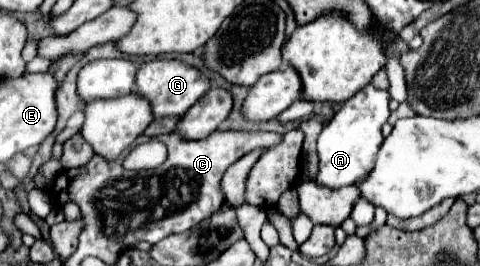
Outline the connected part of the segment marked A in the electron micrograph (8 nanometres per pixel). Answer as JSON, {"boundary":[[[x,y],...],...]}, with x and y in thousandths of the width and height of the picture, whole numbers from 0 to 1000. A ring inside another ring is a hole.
{"boundary":[[[775,320],[750,335],[738,365],[729,365],[708,417],[692,440],[692,455],[671,485],[663,515],[663,590],[667,635],[658,658],[658,688],[683,711],[708,711],[717,695],[738,695],[750,665],[767,658],[783,605],[788,545],[796,538],[796,470],[808,455],[808,342],[792,342]]]}

